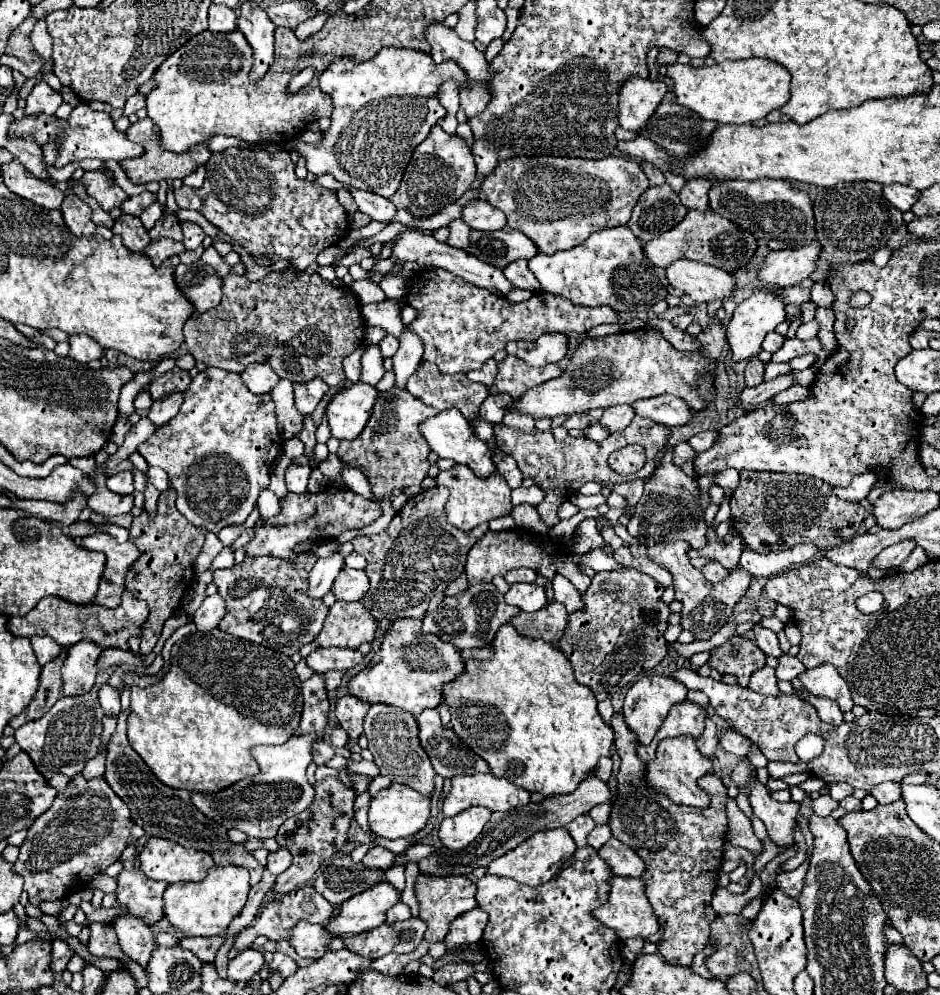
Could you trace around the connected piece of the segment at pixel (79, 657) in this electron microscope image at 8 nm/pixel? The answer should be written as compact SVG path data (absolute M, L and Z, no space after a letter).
M81 640L69 648L63 668L63 694L83 694L95 684L95 662L101 648L91 640Z

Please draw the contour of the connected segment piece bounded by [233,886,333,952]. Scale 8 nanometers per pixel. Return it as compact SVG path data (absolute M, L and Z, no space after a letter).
M301 886L301 888L297 888L297 890L289 892L289 894L285 894L281 900L271 902L271 904L259 914L259 918L257 918L257 922L255 922L253 926L241 930L241 932L235 936L233 950L243 952L245 948L251 948L251 946L253 946L253 940L255 940L257 936L267 936L269 940L275 940L275 942L277 942L277 940L287 940L287 938L289 938L289 936L287 936L287 930L289 930L297 920L307 920L307 922L317 922L317 924L321 924L321 922L325 922L325 920L331 916L331 912L333 912L333 906L331 906L323 896L319 896L313 886Z

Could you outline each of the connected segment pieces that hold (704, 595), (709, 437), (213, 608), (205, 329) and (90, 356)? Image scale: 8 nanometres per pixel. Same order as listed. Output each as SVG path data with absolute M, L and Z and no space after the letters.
M677 540L677 542L661 542L655 544L651 548L647 548L647 556L657 562L663 564L671 574L673 574L673 588L675 588L675 598L683 602L683 620L681 626L685 630L691 630L695 634L695 638L709 638L713 636L727 620L727 616L733 612L735 604L741 600L741 596L745 594L749 582L751 582L751 574L743 568L737 566L737 570L729 570L729 576L725 580L721 580L719 584L711 584L703 578L701 570L697 570L687 552L689 552L689 542L685 540Z
M705 430L705 432L699 432L693 438L689 438L689 444L693 446L693 450L703 452L703 450L709 450L715 444L717 436L719 436L717 430Z
M213 594L203 600L203 604L199 606L199 610L193 616L193 622L195 622L197 630L209 632L211 628L217 628L219 620L223 616L225 616L225 600L219 594Z
M271 272L259 282L249 282L243 276L229 274L223 278L221 302L205 314L193 314L185 322L185 346L187 350L207 366L223 368L229 372L241 372L253 362L269 364L279 378L291 382L309 382L323 378L329 386L339 386L345 380L341 360L357 348L365 338L365 320L361 316L361 304L347 286L333 286L319 278L319 274L301 274L295 280L285 280L279 272Z
M71 336L69 338L69 356L81 364L87 364L91 360L101 360L103 358L103 348L97 344L97 340L89 338L89 336Z

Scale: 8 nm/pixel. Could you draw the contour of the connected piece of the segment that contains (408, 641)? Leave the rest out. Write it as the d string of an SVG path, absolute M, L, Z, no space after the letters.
M395 620L383 634L381 648L375 652L369 668L363 668L349 680L349 692L363 702L385 702L411 712L413 716L421 714L427 708L437 708L441 702L441 686L463 672L463 660L453 644L447 644L433 634L421 634L419 628L421 620Z

